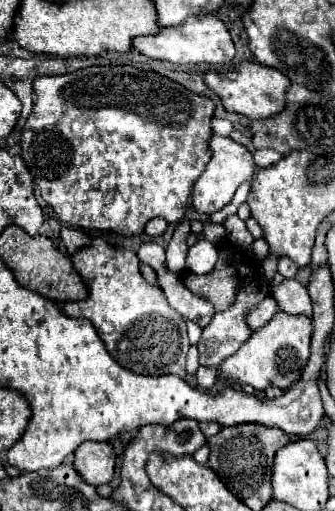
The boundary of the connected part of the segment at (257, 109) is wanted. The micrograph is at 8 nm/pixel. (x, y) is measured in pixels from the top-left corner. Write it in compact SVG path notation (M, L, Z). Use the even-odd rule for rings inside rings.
M254 60L242 62L230 72L222 72L222 74L208 72L204 76L204 82L212 92L218 94L218 98L222 100L222 106L228 112L238 112L250 120L264 120L264 118L278 116L286 106L286 94L290 88L290 80L282 72L262 66Z

